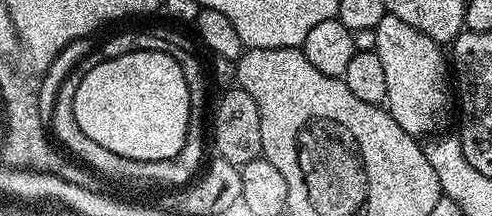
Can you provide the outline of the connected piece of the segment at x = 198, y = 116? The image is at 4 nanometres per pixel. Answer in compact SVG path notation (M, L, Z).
M126 30L123 34L114 34L102 47L98 50L97 57L105 60L115 58L116 56L124 56L133 50L163 50L165 54L170 54L172 60L176 60L176 64L180 64L180 72L184 72L184 80L188 84L188 100L190 101L190 119L188 120L188 132L184 144L180 148L180 152L176 152L176 156L172 156L168 160L152 160L151 162L138 162L131 158L119 161L119 155L112 156L112 152L104 152L104 147L100 144L94 145L98 148L98 170L101 166L112 166L112 171L123 175L141 175L142 177L159 178L162 186L182 186L195 181L196 175L203 169L202 149L208 144L208 112L206 116L206 82L208 86L208 74L198 63L198 58L190 50L185 50L178 42L173 42L170 38L161 38L158 34L149 34L146 30Z

